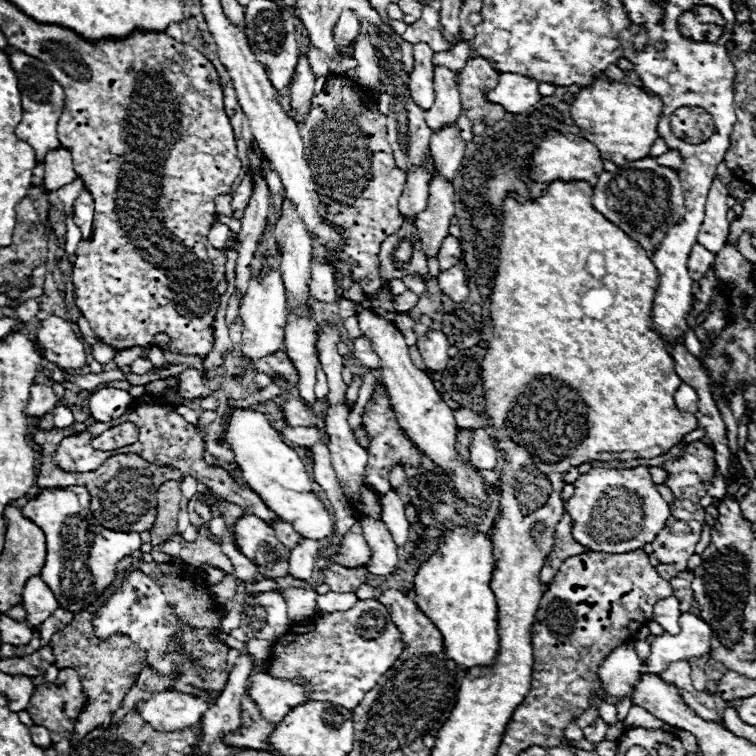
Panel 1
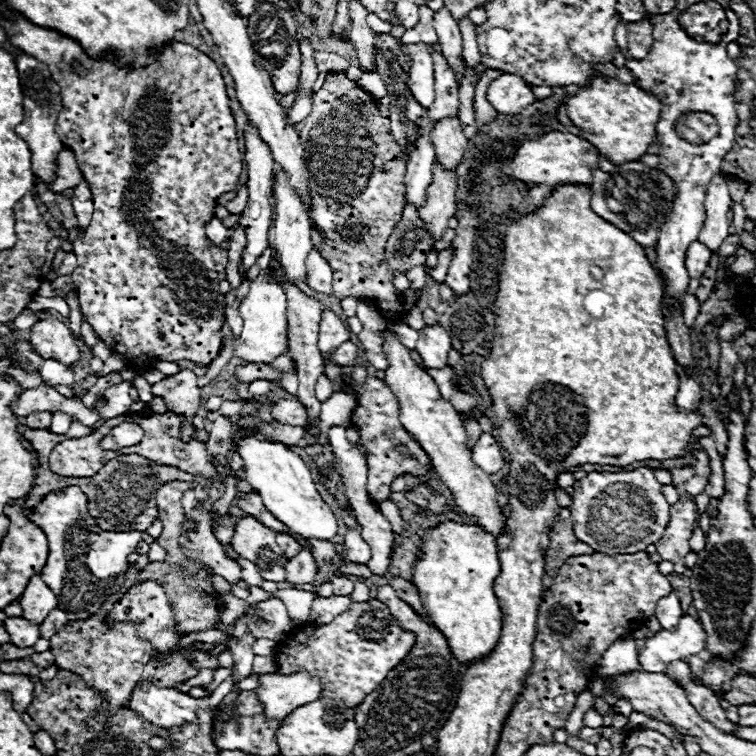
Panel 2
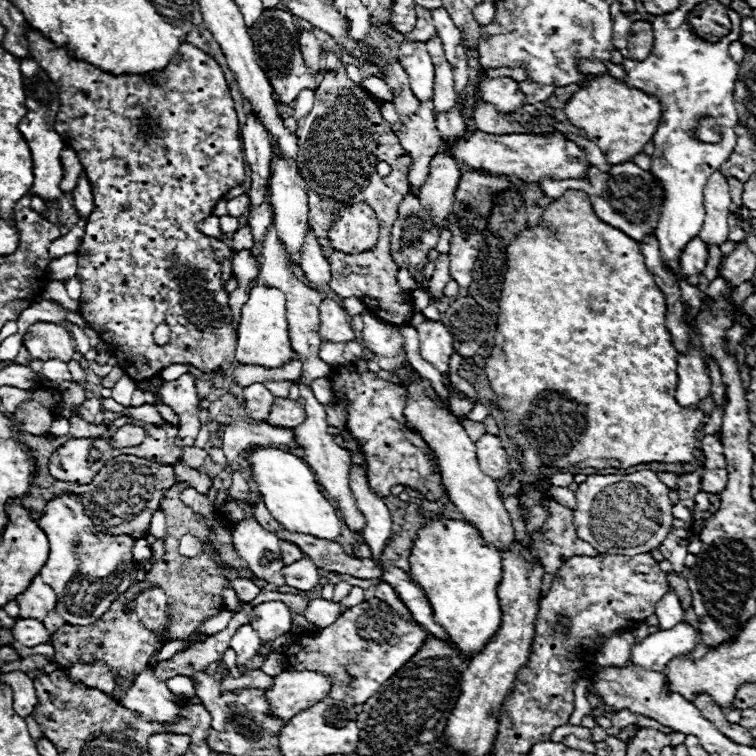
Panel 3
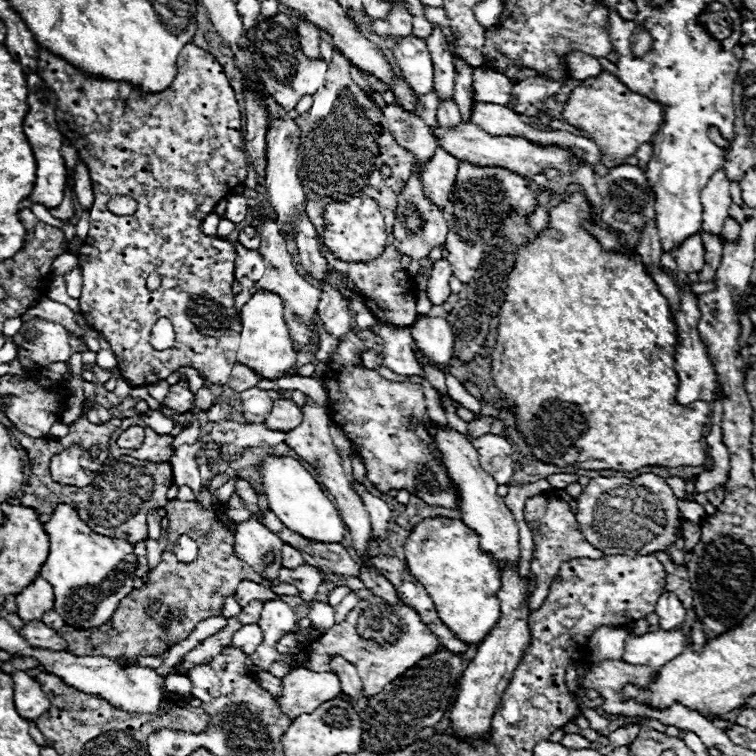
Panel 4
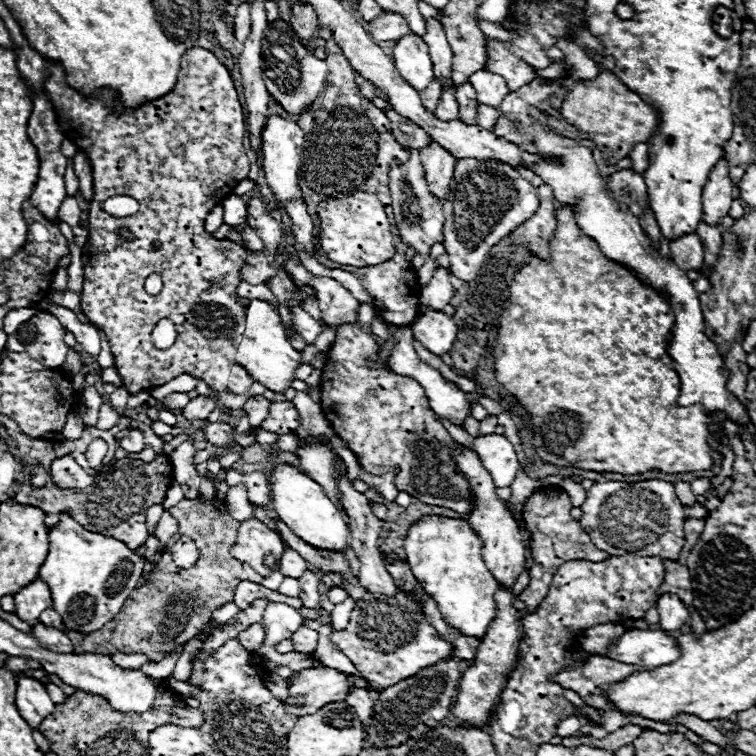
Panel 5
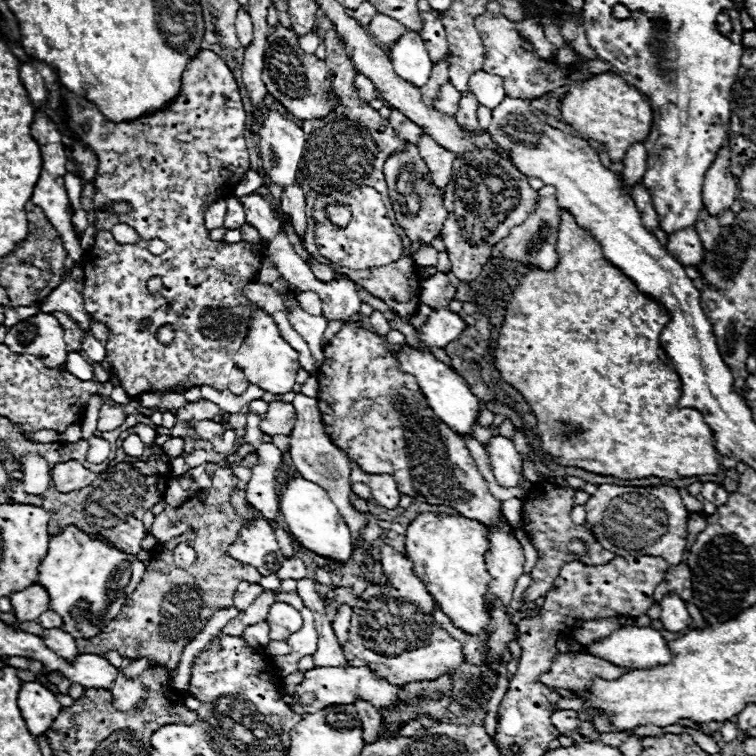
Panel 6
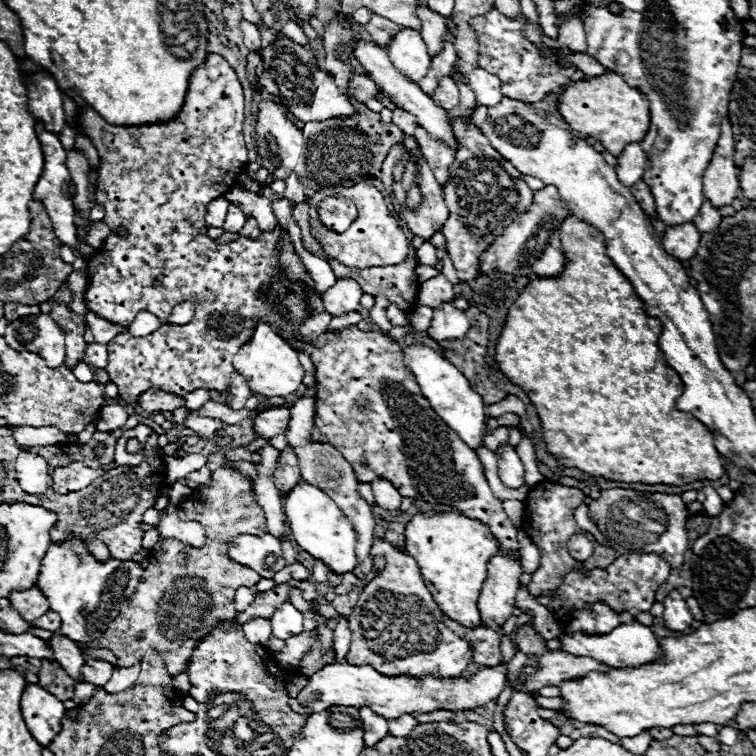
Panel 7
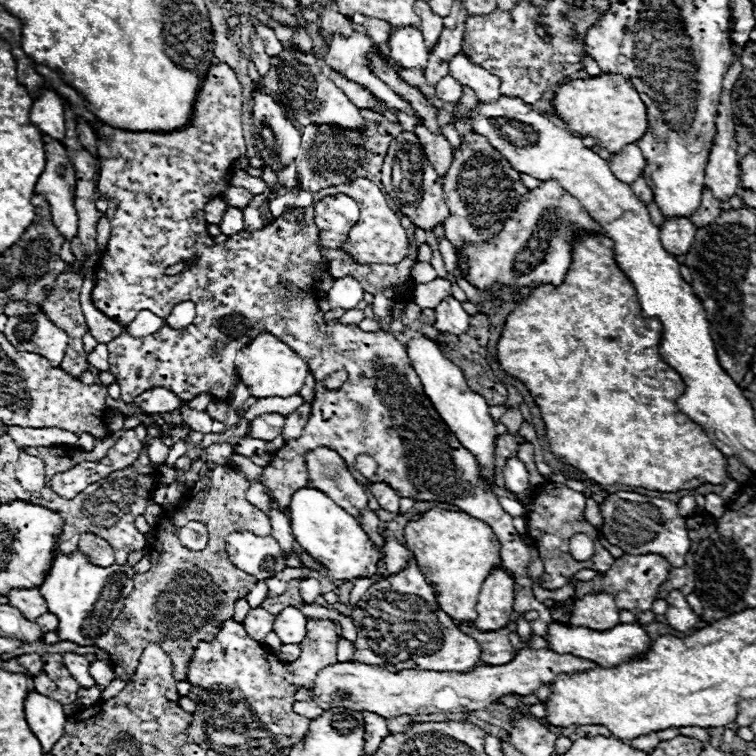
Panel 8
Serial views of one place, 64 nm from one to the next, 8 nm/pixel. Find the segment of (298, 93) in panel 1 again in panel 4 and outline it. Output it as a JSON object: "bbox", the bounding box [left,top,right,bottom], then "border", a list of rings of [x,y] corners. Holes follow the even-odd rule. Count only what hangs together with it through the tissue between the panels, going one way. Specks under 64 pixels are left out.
{"bbox":[296,20,320,60],"border":[[[302,20],[298,24],[296,32],[298,32],[300,46],[302,46],[304,54],[312,60],[320,60],[320,34],[318,34],[318,28],[312,22]]]}

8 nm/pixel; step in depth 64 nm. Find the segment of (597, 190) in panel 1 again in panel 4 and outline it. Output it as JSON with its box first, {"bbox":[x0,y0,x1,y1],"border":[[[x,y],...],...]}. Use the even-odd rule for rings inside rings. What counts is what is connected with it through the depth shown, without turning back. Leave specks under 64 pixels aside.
{"bbox":[596,164,656,234],"border":[[[630,164],[614,166],[606,176],[600,176],[600,174],[596,176],[596,186],[600,190],[600,196],[604,196],[602,218],[610,226],[616,226],[620,230],[636,230],[640,234],[642,228],[656,218],[656,210],[654,210],[656,194],[648,184],[646,172],[642,168],[630,166]]]}

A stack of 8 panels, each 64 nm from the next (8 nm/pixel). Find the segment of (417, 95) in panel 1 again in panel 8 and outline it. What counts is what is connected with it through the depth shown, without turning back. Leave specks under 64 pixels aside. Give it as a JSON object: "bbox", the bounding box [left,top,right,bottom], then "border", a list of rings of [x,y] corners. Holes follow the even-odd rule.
{"bbox":[388,26,430,70],"border":[[[404,26],[394,30],[388,38],[388,48],[390,48],[388,56],[396,66],[406,70],[414,70],[414,68],[426,70],[430,50],[426,48],[422,32],[418,28]]]}

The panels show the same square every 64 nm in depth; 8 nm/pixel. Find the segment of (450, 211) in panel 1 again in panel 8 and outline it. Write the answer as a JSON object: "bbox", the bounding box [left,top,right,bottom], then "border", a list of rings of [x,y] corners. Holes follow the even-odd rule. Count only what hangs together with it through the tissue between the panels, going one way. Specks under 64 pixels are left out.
{"bbox":[414,124,454,178],"border":[[[422,124],[416,126],[414,134],[420,138],[420,144],[424,146],[424,154],[428,154],[428,160],[432,162],[432,168],[442,178],[448,172],[448,166],[452,164],[452,158],[454,158],[452,146],[448,144],[448,140],[442,134],[432,134]]]}

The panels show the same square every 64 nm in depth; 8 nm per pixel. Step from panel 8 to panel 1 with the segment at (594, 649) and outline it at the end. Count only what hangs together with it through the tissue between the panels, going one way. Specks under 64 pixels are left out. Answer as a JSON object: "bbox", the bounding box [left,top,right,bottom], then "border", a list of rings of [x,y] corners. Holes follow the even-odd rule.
{"bbox":[646,612,712,674],"border":[[[684,612],[680,616],[680,634],[672,636],[664,632],[662,636],[654,638],[650,644],[652,652],[646,664],[654,674],[660,674],[670,662],[710,654],[710,640],[712,640],[712,628],[700,616]]]}

